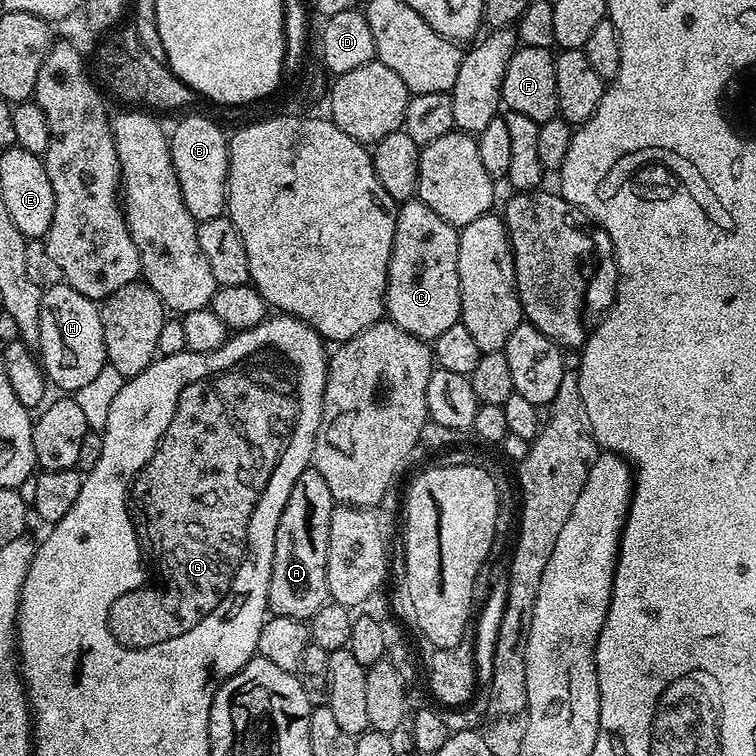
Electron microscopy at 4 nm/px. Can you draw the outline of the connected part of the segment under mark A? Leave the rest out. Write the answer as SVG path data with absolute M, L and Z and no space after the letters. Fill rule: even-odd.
M314 466L304 469L290 490L290 498L280 515L278 530L274 538L274 562L270 574L270 590L268 591L268 610L272 616L285 616L303 622L312 619L320 607L329 603L328 595L328 539L330 538L330 518L334 501L330 486L326 486L326 478Z

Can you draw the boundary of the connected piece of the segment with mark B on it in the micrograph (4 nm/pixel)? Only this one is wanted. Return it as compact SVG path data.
M188 116L170 132L172 165L182 186L186 210L196 221L225 215L228 198L228 145L229 137L208 116Z

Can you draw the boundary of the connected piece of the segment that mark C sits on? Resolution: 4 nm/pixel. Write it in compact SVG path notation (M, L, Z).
M413 198L403 201L396 212L396 229L388 263L388 285L384 291L386 316L391 323L431 342L460 319L458 242L460 233L430 206Z

